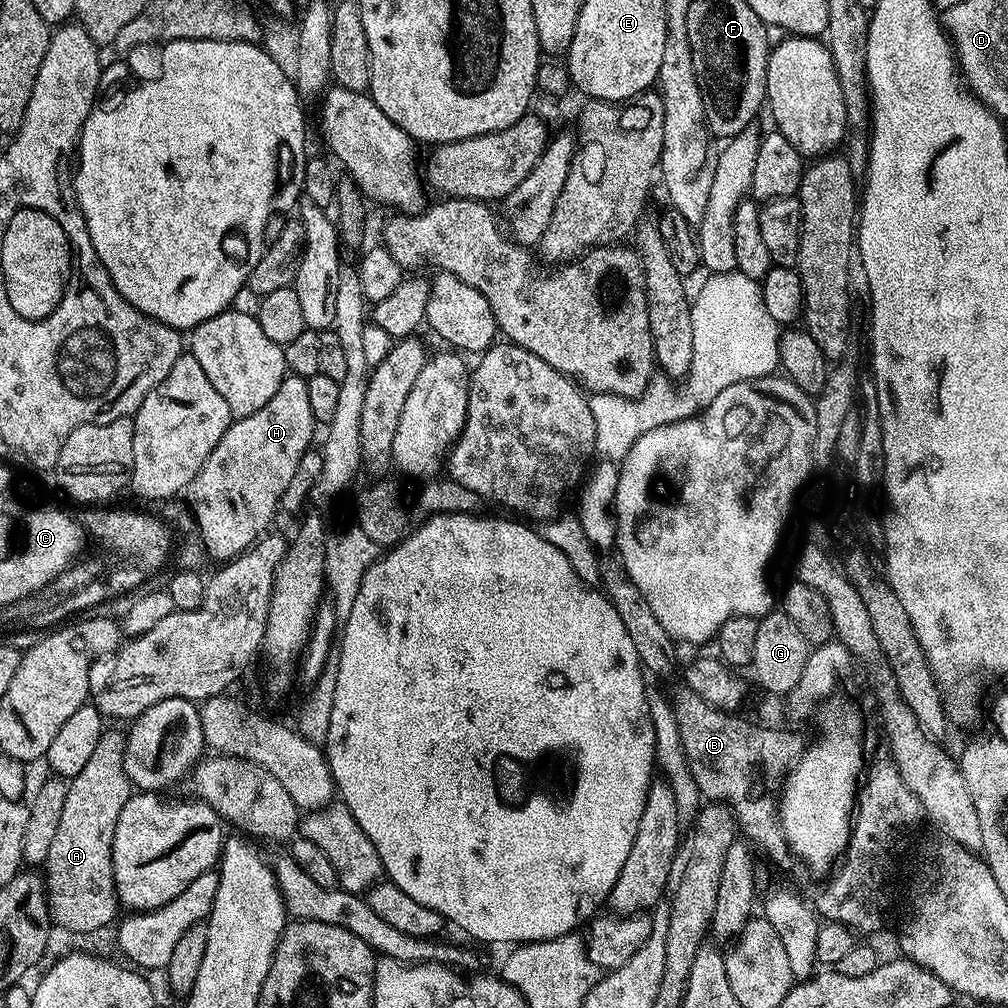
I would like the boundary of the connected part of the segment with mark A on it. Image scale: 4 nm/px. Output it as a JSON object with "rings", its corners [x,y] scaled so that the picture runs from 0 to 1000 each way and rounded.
{"rings":[[[104,721],[102,728],[97,732],[97,740],[93,740],[93,748],[89,748],[89,756],[81,760],[77,769],[70,771],[65,796],[62,800],[62,813],[58,815],[58,824],[54,826],[50,847],[42,858],[51,916],[55,920],[57,917],[58,920],[64,921],[67,925],[95,925],[98,921],[105,920],[107,916],[110,918],[116,912],[117,894],[111,858],[113,819],[117,815],[117,808],[121,808],[121,800],[125,800],[133,783],[123,763],[124,727],[118,726],[115,722],[118,721]]]}

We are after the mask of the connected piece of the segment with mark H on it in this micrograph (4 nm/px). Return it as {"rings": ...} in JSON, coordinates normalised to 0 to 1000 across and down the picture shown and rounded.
{"rings":[[[283,372],[281,379],[272,387],[272,395],[260,403],[260,407],[252,407],[252,411],[231,416],[226,426],[220,431],[216,442],[208,446],[204,458],[200,458],[200,466],[185,485],[187,500],[194,511],[196,535],[203,549],[214,558],[233,556],[245,544],[249,544],[266,524],[278,504],[280,490],[284,490],[284,482],[292,475],[292,466],[296,466],[296,458],[300,458],[300,450],[311,443],[310,432],[315,425],[312,415],[312,407],[308,407],[308,387],[305,376],[301,373]]]}

